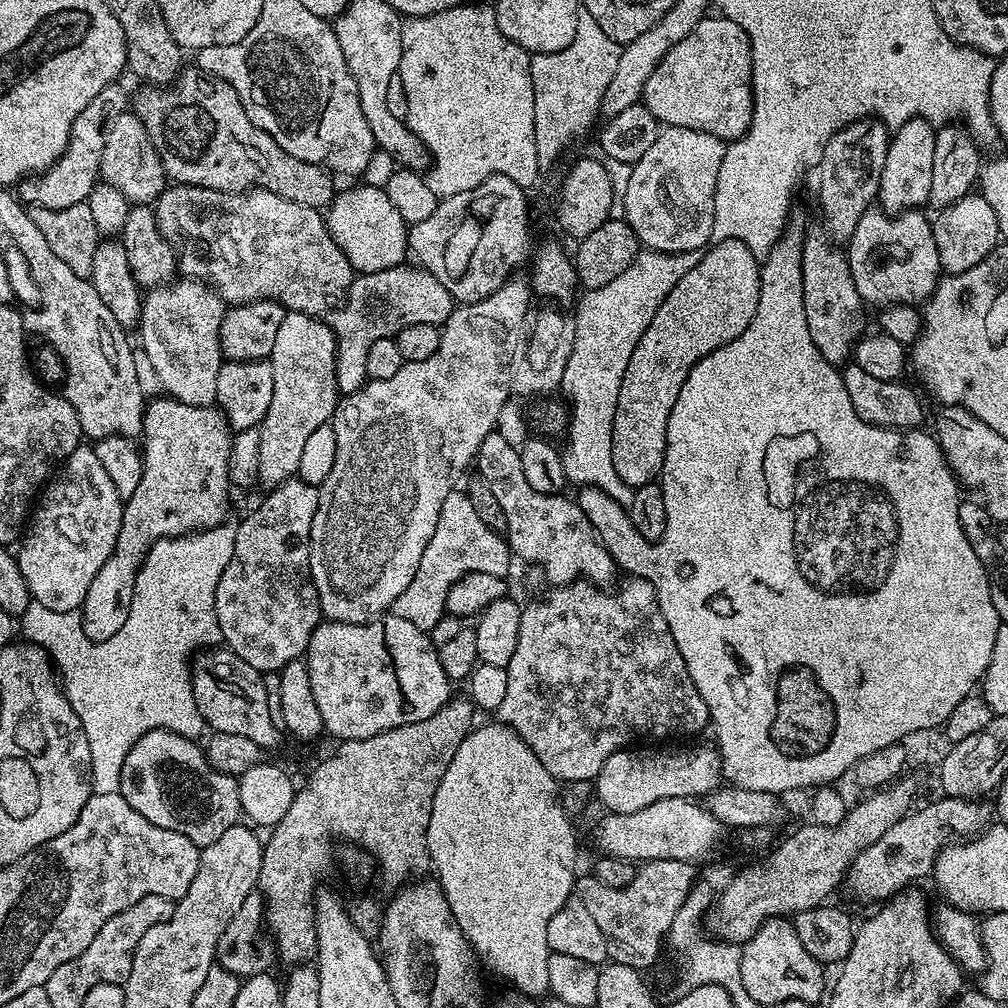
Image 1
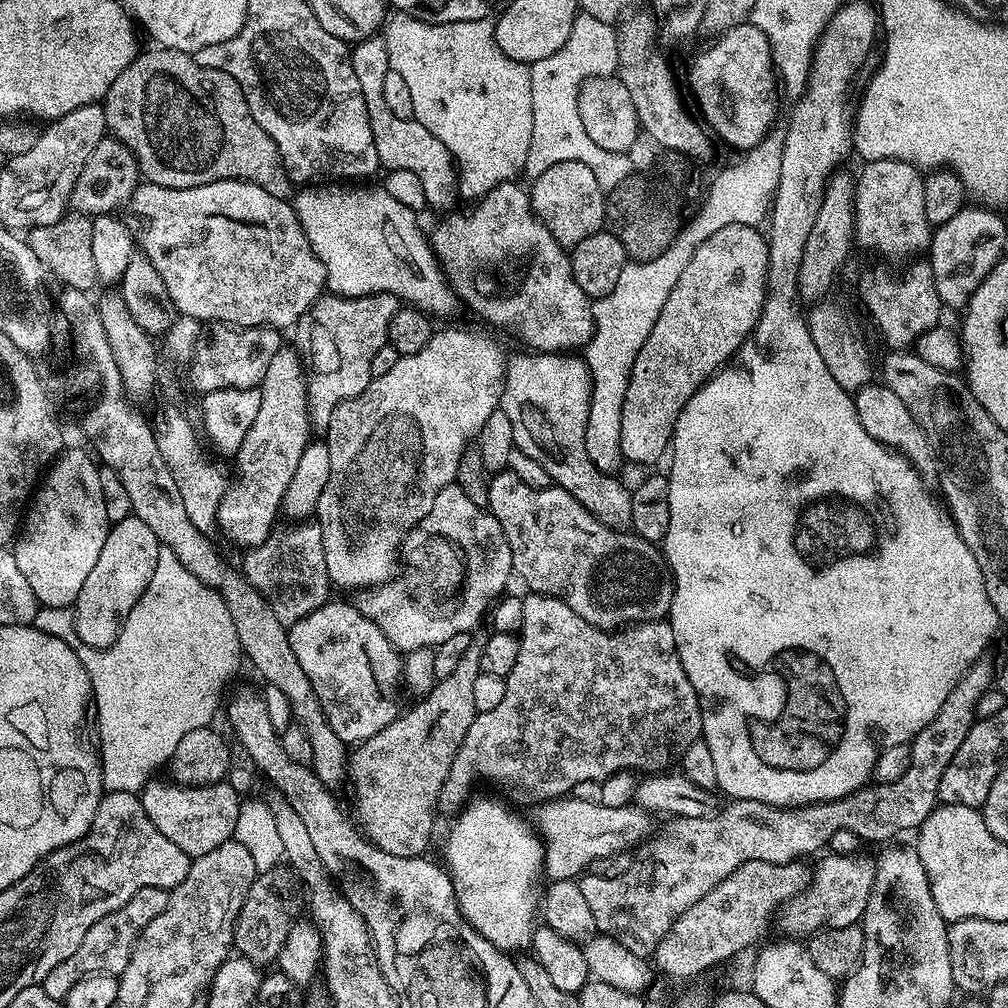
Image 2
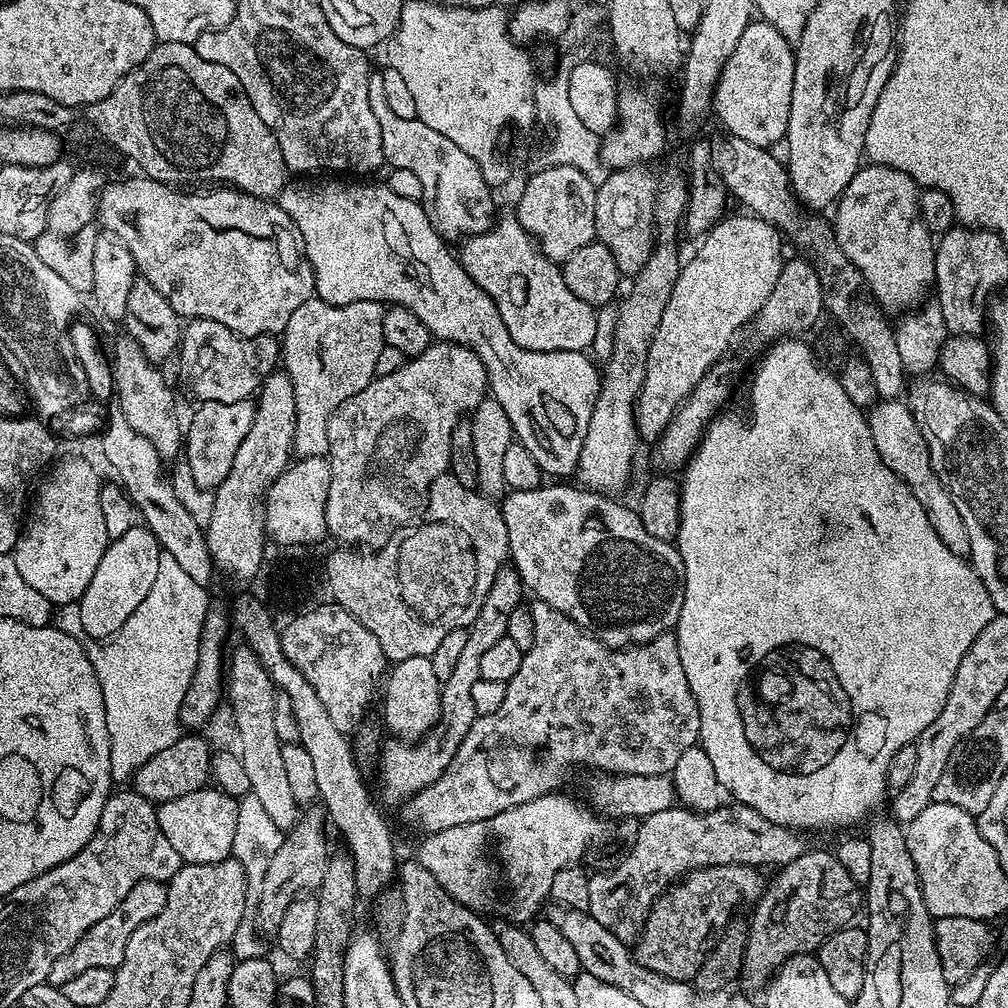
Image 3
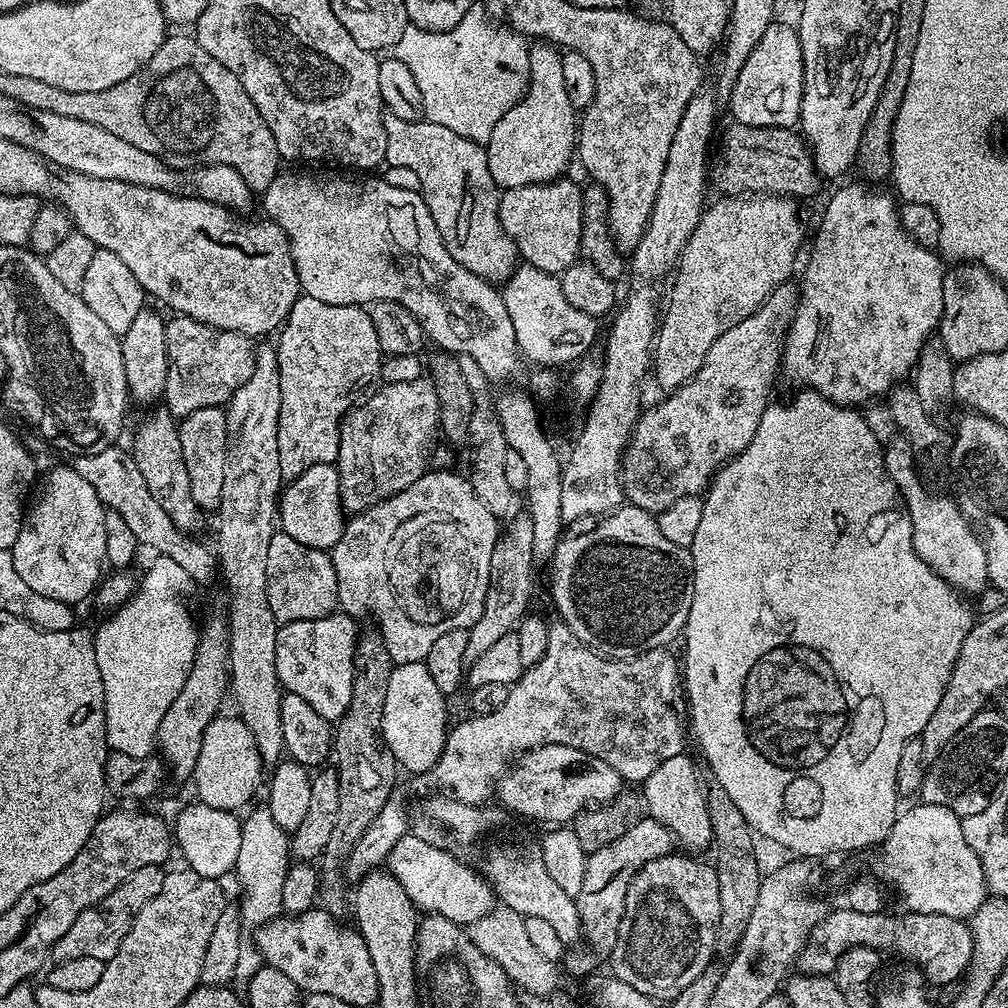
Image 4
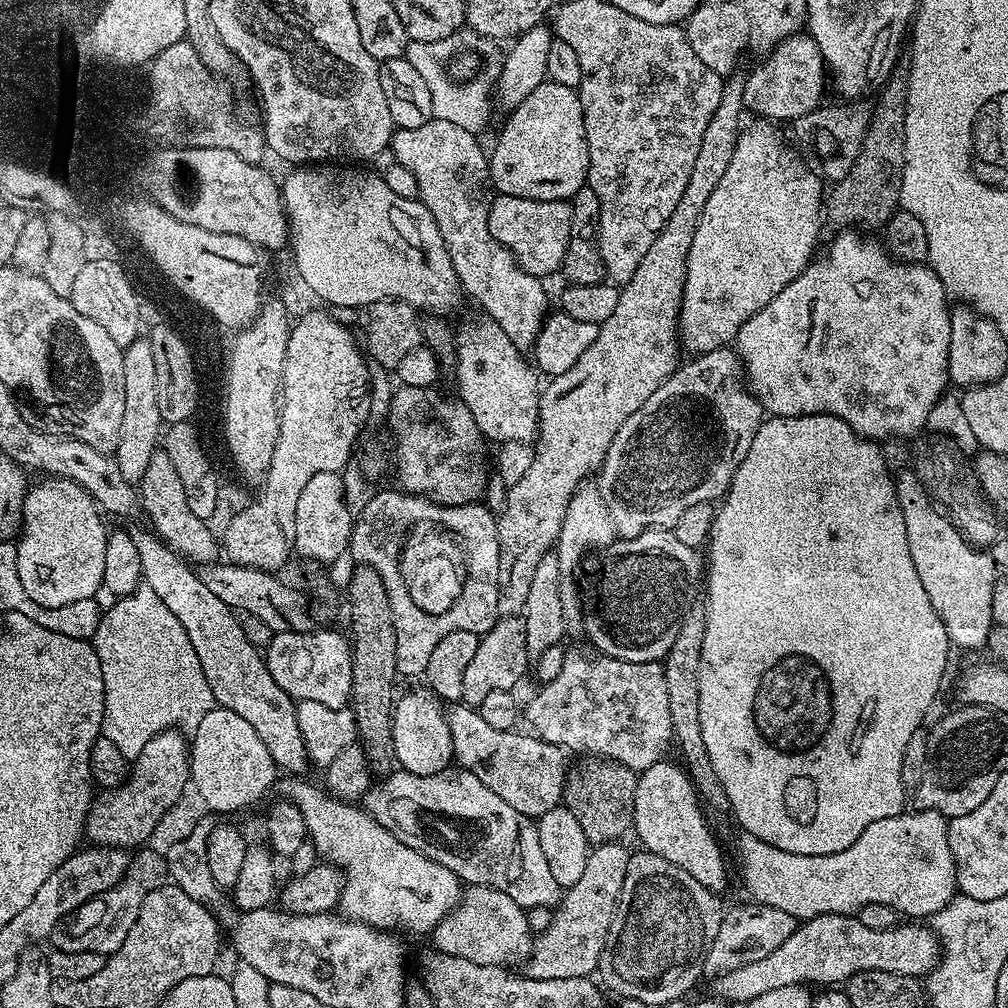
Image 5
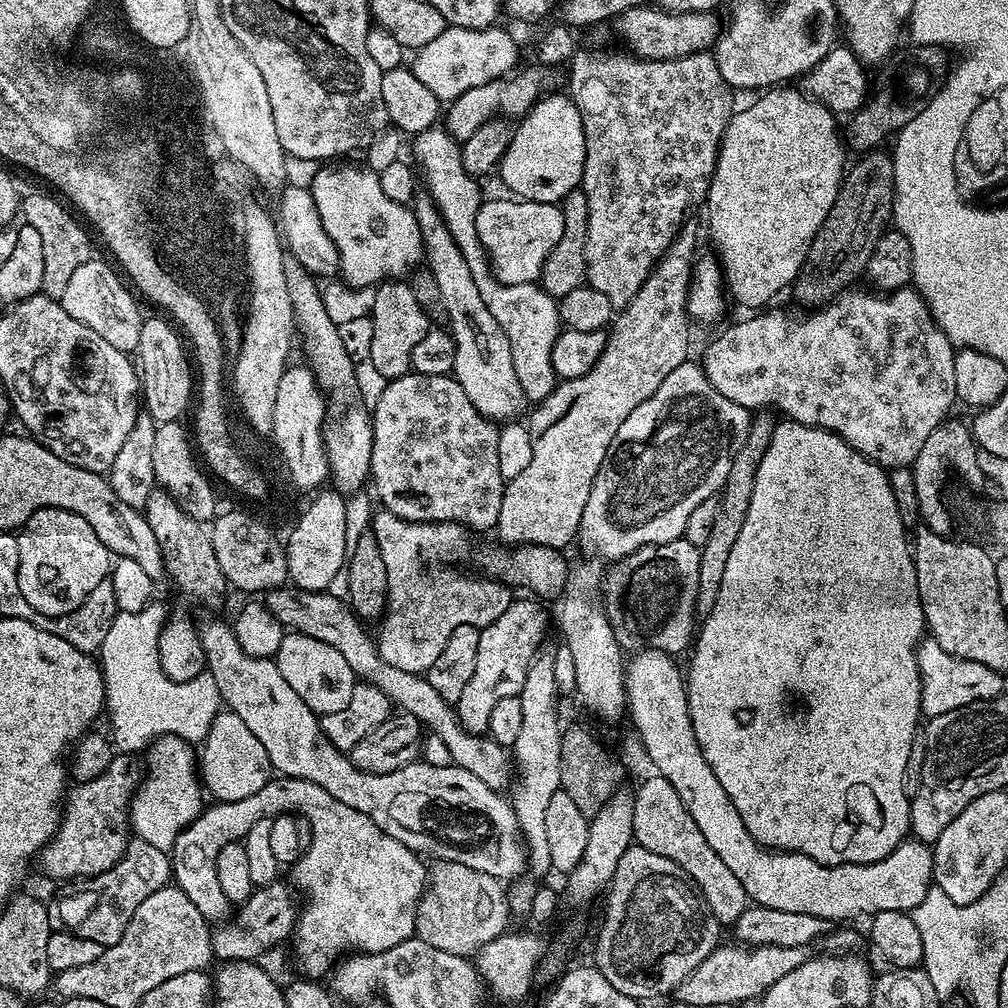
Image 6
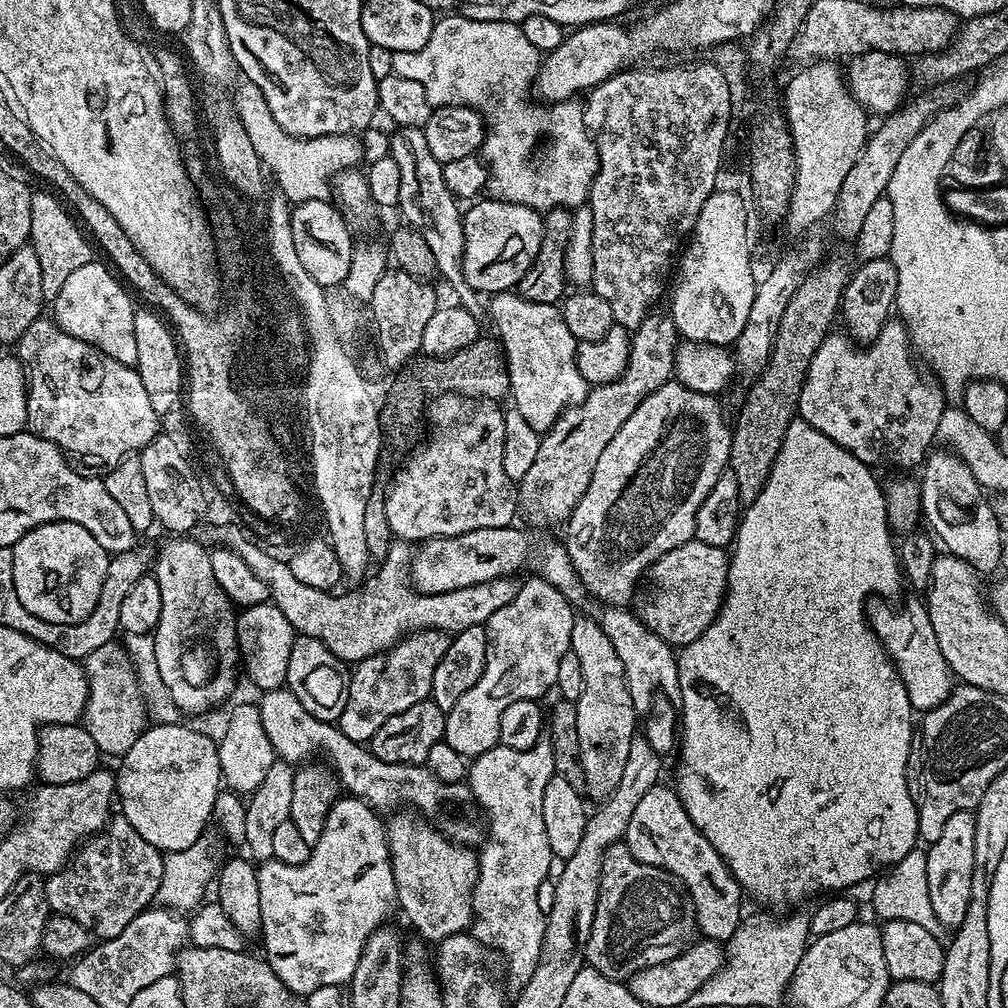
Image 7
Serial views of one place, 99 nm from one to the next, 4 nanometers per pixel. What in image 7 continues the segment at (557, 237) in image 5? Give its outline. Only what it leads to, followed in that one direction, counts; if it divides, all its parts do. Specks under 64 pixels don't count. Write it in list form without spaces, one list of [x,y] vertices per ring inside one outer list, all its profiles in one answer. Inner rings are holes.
[[[491,198],[477,199],[469,208],[472,209],[463,213],[464,253],[460,261],[464,283],[477,294],[515,289],[526,270],[530,270],[534,258],[538,258],[538,246],[542,246],[544,229],[543,215],[533,208]]]

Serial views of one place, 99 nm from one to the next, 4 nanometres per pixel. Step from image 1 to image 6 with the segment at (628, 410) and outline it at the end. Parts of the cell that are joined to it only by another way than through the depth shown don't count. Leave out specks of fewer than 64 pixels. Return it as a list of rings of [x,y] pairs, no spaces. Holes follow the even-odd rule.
[[[773,86],[761,91],[760,96],[753,104],[748,104],[744,109],[733,111],[732,117],[728,119],[728,125],[724,131],[724,137],[720,143],[720,153],[716,159],[716,168],[712,171],[712,179],[708,186],[706,205],[708,204],[708,232],[716,243],[715,251],[724,269],[726,281],[726,292],[732,296],[744,308],[748,310],[760,310],[765,307],[767,300],[772,300],[784,287],[791,285],[804,265],[804,259],[812,245],[812,239],[818,234],[822,222],[826,222],[826,214],[830,214],[830,206],[838,198],[838,190],[844,182],[846,175],[846,163],[844,164],[844,152],[846,144],[842,139],[841,129],[836,129],[837,117],[821,100],[814,100],[807,92],[796,86]]]

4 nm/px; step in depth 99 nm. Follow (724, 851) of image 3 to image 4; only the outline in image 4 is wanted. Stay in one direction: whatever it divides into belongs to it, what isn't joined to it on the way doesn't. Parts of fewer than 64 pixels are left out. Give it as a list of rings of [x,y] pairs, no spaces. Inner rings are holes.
[[[641,818],[617,838],[610,846],[591,853],[586,862],[586,879],[582,890],[574,898],[580,915],[580,931],[583,939],[598,955],[607,957],[616,944],[622,916],[626,910],[626,892],[630,890],[632,879],[638,870],[651,860],[669,855],[674,848],[674,837],[662,822],[651,818]]]

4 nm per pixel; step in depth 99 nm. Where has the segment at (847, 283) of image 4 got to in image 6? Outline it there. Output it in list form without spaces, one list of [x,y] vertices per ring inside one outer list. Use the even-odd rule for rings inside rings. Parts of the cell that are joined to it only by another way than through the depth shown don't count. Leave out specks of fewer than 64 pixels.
[[[915,287],[897,288],[896,291],[887,294],[877,294],[872,290],[856,291],[841,292],[830,303],[804,314],[808,316],[791,316],[788,312],[768,312],[769,310],[749,315],[752,316],[749,320],[740,320],[737,324],[730,325],[721,336],[716,336],[709,342],[708,349],[704,352],[704,360],[702,359],[702,367],[706,378],[710,378],[710,386],[714,386],[718,394],[730,398],[730,402],[738,402],[738,406],[749,410],[768,410],[773,407],[771,404],[776,404],[777,413],[785,412],[783,415],[787,419],[838,434],[854,450],[858,450],[866,459],[873,460],[885,470],[911,466],[916,463],[918,450],[922,450],[922,445],[934,430],[934,426],[949,419],[951,412],[948,411],[951,410],[952,404],[957,403],[954,390],[954,358],[957,349],[952,347],[946,334],[934,323],[928,303],[921,298]]]

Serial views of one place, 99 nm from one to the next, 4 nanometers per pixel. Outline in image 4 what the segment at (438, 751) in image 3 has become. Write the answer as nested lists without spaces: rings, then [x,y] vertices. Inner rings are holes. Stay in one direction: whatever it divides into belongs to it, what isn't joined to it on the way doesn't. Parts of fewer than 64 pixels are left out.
[[[527,514],[516,516],[503,529],[502,535],[494,546],[494,554],[490,554],[490,582],[483,589],[485,606],[482,616],[468,629],[466,640],[466,665],[471,666],[494,642],[499,642],[505,634],[516,631],[520,621],[529,615],[528,603],[532,600],[532,587],[536,584],[536,576],[532,573],[534,565],[534,526],[532,518]]]

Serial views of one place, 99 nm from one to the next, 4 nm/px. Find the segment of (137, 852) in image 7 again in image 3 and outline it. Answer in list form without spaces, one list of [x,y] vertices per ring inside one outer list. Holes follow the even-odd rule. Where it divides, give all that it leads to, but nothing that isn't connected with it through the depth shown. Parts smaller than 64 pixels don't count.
[[[139,880],[134,890],[130,890],[130,894],[126,894],[126,898],[122,898],[122,902],[118,902],[118,906],[114,906],[114,910],[110,910],[106,918],[102,918],[102,922],[94,922],[94,926],[90,926],[90,930],[86,930],[86,934],[78,938],[75,946],[66,950],[66,954],[62,954],[62,958],[54,962],[47,983],[57,986],[65,984],[70,982],[70,978],[82,974],[85,970],[98,970],[99,968],[115,970],[122,962],[126,942],[130,942],[130,934],[134,934],[138,926],[150,922],[150,918],[162,914],[162,910],[166,907],[167,897],[168,885],[165,881]]]

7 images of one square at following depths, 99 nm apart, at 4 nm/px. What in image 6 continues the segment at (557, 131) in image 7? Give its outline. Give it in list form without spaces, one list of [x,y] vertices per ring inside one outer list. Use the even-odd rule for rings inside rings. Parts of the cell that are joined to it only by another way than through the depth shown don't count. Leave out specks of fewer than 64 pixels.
[[[446,26],[434,42],[426,42],[410,60],[412,72],[441,102],[451,102],[486,82],[507,77],[513,71],[520,52],[516,40],[500,26],[491,28],[453,28]]]

